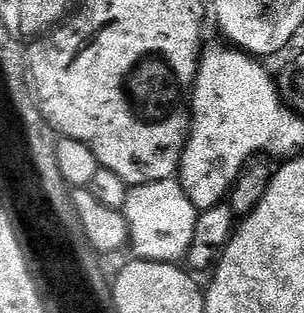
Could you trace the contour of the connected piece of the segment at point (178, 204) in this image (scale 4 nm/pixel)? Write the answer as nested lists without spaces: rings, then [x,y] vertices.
[[[171,178],[152,182],[151,184],[135,184],[126,193],[124,215],[130,231],[129,247],[134,248],[133,255],[140,260],[155,260],[161,264],[178,264],[185,261],[188,250],[192,246],[192,238],[196,234],[199,208],[188,198],[181,179]]]

